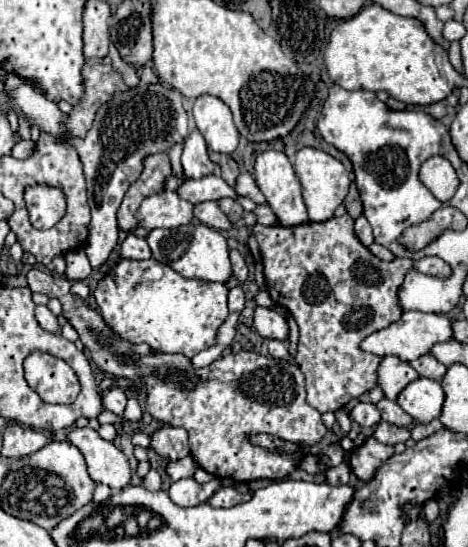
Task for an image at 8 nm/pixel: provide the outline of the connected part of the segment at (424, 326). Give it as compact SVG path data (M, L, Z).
M404 311L402 317L380 329L370 333L368 337L362 339L360 349L366 353L374 353L378 357L386 357L386 355L396 355L402 361L414 361L418 357L422 357L424 353L430 353L430 347L434 343L442 343L446 339L452 339L450 335L450 319L446 315L438 315L438 313L420 313L420 311Z

